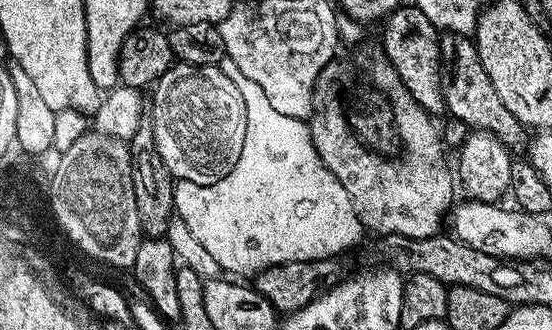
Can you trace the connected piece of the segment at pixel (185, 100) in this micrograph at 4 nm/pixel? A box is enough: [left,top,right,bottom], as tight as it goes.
[152,63,247,185]

